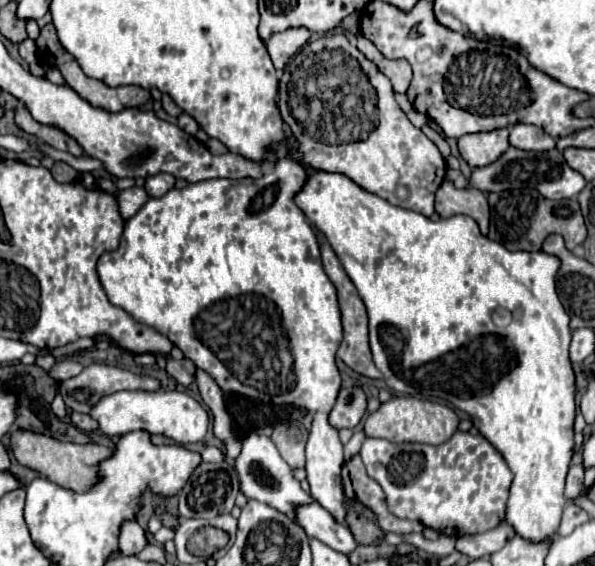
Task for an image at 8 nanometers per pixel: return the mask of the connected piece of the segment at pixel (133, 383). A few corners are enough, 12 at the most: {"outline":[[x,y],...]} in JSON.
{"outline":[[91,364],[59,384],[67,408],[89,414],[121,390],[159,390],[157,378]]}

